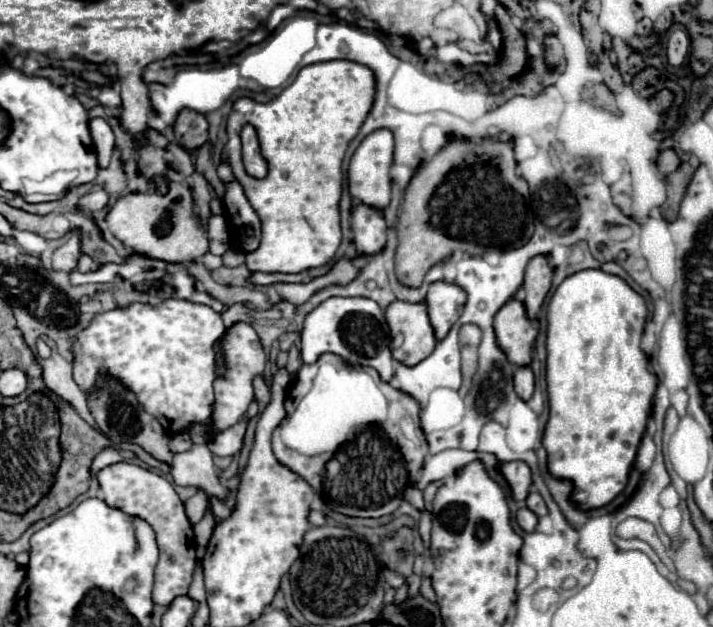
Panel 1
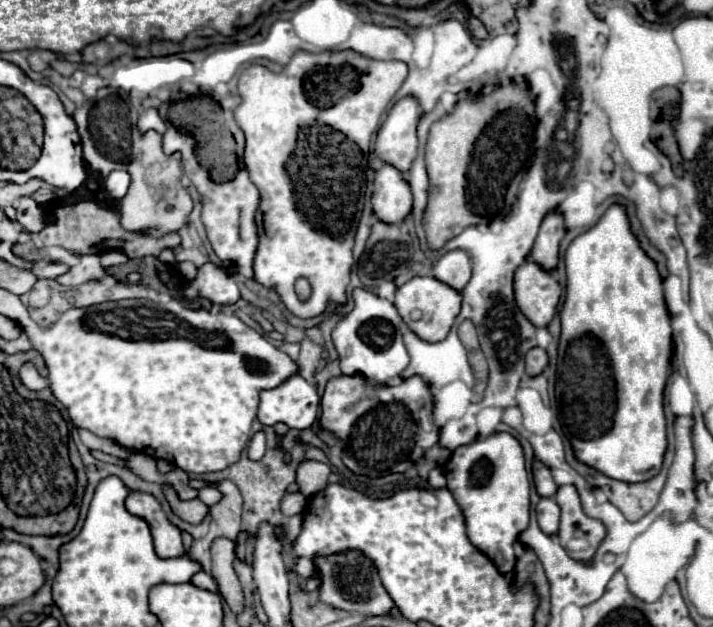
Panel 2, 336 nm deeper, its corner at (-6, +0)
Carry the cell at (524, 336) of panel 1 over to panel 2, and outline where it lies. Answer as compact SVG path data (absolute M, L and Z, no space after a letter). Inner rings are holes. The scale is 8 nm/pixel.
M526 260L514 274L516 304L536 328L550 324L556 314L560 294L562 290L556 278L550 272L540 270L532 260Z

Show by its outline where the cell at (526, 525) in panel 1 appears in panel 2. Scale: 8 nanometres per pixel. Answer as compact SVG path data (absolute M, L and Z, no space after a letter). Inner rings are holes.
M540 498L538 506L536 506L536 518L538 518L538 526L544 534L554 534L558 530L560 508L554 502L554 498Z

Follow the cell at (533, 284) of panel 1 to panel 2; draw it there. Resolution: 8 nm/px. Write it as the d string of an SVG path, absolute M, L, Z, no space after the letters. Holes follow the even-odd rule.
M556 212L548 214L540 226L530 260L540 264L548 272L554 270L558 264L558 246L560 246L560 240L564 238L564 234L566 234L566 228L564 228L562 216Z

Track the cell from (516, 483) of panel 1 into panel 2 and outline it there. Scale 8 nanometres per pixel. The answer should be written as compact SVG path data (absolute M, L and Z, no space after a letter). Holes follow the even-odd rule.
M534 460L532 464L532 476L534 476L534 486L538 496L554 496L556 494L556 484L552 480L550 468L546 468L540 460Z

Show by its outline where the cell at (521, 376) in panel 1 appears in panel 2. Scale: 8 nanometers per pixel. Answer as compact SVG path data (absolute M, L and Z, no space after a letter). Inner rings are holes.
M532 348L532 350L526 354L526 374L528 374L528 376L538 376L538 374L542 374L542 370L544 370L546 364L548 364L546 350L542 350L542 348Z

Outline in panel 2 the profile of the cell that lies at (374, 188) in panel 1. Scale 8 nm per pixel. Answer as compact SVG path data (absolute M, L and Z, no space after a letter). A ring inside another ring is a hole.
M414 98L398 100L388 112L386 122L378 130L374 152L376 156L392 164L400 172L408 172L412 160L416 158L418 138L416 124L420 120L420 108Z

